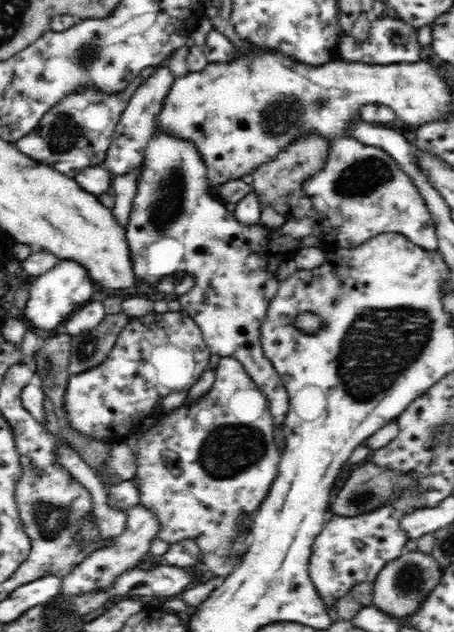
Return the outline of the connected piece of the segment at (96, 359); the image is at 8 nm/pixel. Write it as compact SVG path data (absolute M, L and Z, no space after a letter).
M125 313L108 314L99 323L98 327L95 327L87 333L81 333L77 336L72 336L72 347L70 349L70 375L79 375L85 373L90 368L101 364L109 355L114 347L114 344L119 336L119 332L129 324L130 317Z

